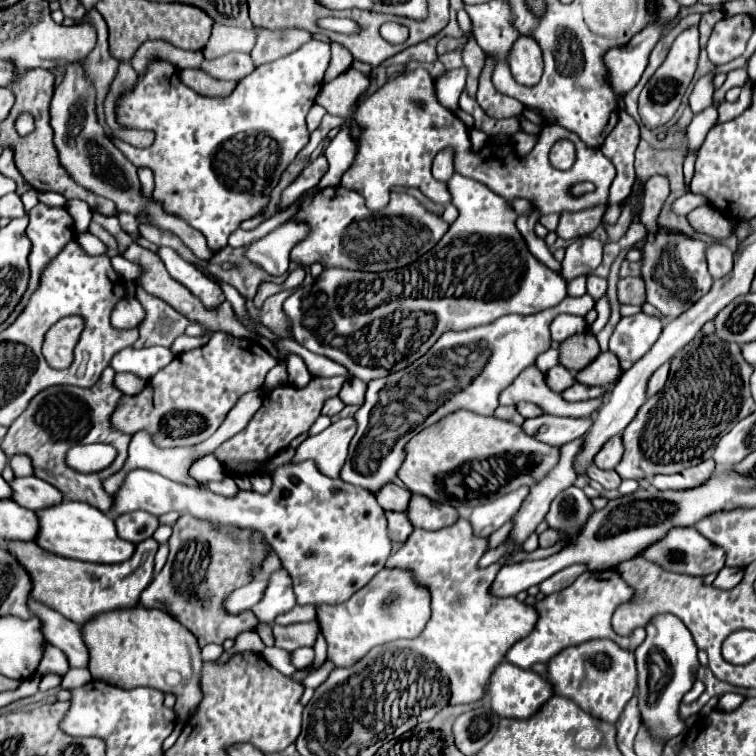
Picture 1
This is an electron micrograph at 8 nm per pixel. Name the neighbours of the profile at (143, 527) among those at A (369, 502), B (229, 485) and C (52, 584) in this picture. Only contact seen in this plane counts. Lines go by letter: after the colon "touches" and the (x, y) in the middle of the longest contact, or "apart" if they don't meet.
A: touches (138, 510)
B: apart
C: touches (144, 539)

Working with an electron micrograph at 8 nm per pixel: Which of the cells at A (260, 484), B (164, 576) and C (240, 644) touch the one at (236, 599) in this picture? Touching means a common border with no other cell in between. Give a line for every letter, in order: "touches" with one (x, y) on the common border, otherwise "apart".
A: apart
B: touches (233, 592)
C: apart

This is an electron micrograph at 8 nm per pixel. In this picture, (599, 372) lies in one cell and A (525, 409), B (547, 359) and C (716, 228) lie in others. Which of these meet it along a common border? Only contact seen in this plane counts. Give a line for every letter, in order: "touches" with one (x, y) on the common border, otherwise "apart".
A: apart
B: apart
C: apart

